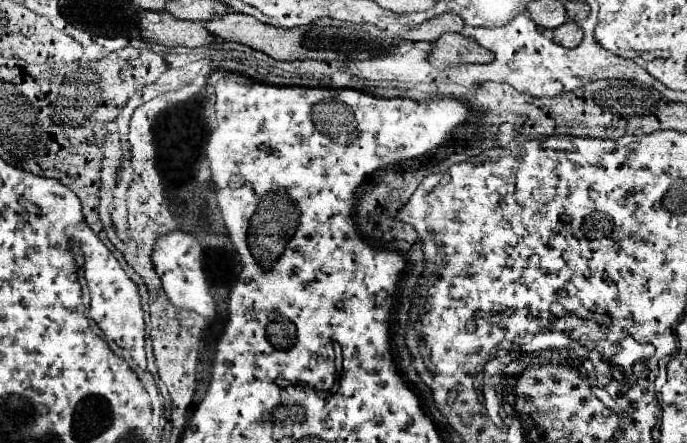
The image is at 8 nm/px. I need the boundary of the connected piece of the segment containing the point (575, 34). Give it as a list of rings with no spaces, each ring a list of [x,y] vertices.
[[[565,21],[557,29],[553,29],[553,41],[563,47],[577,47],[583,39],[583,31],[575,21]]]

